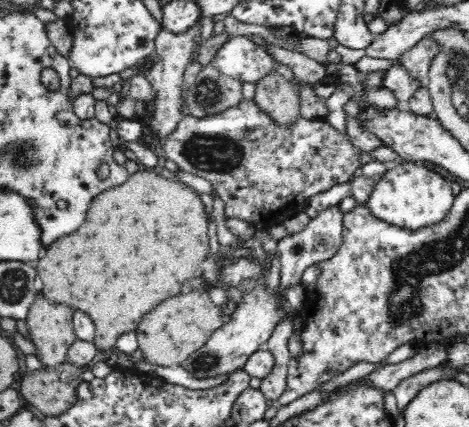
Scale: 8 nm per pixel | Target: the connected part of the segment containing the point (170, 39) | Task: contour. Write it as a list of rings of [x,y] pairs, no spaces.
[[[200,21],[199,23],[186,34],[174,35],[169,32],[162,31],[156,34],[154,38],[155,51],[154,62],[156,65],[148,71],[134,71],[126,67],[122,71],[118,72],[119,77],[123,80],[128,80],[132,75],[143,74],[152,84],[152,89],[156,93],[156,97],[153,99],[153,118],[152,118],[152,133],[156,131],[156,135],[161,140],[156,139],[155,149],[159,149],[159,145],[163,143],[163,139],[172,130],[176,129],[176,124],[184,114],[185,107],[183,103],[184,92],[182,90],[182,75],[185,67],[192,62],[191,53],[195,50],[195,47],[200,45]]]

